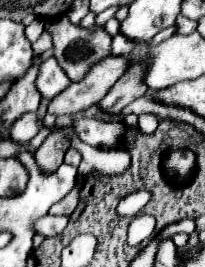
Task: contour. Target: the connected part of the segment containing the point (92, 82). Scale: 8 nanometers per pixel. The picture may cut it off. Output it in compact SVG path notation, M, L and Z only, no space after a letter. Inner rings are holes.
M108 56L94 64L90 72L80 82L72 82L64 92L48 104L48 114L76 114L100 102L108 90L118 82L118 78L128 70L128 60L124 56Z

